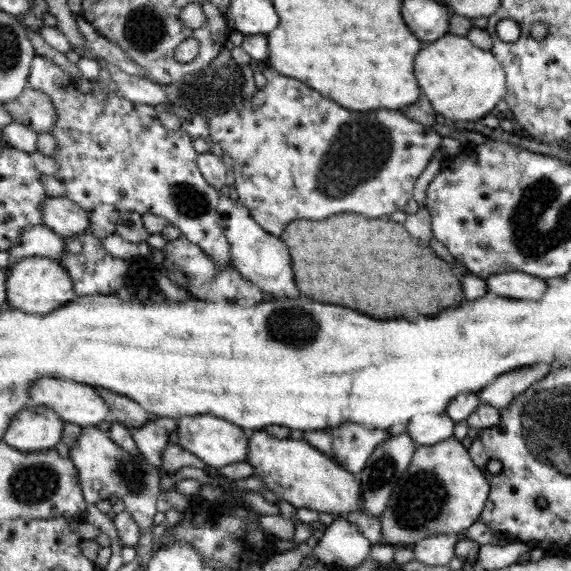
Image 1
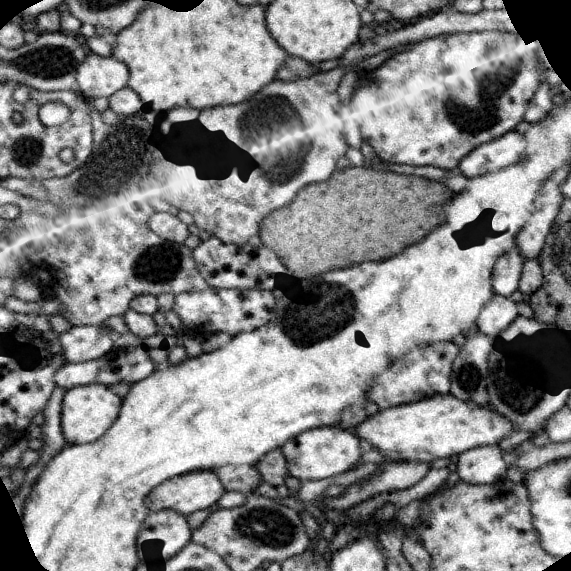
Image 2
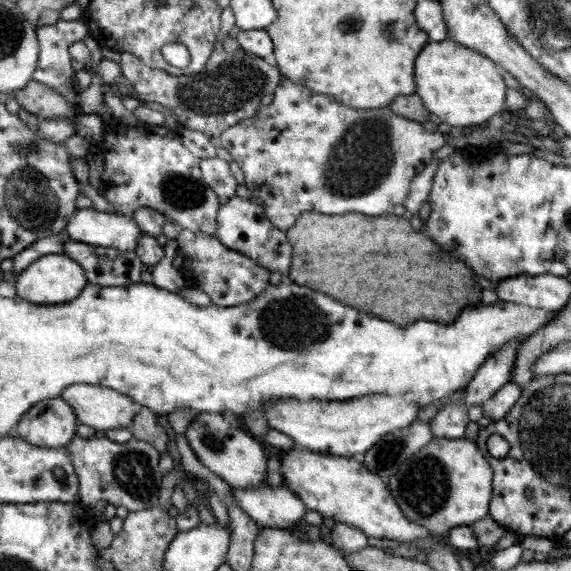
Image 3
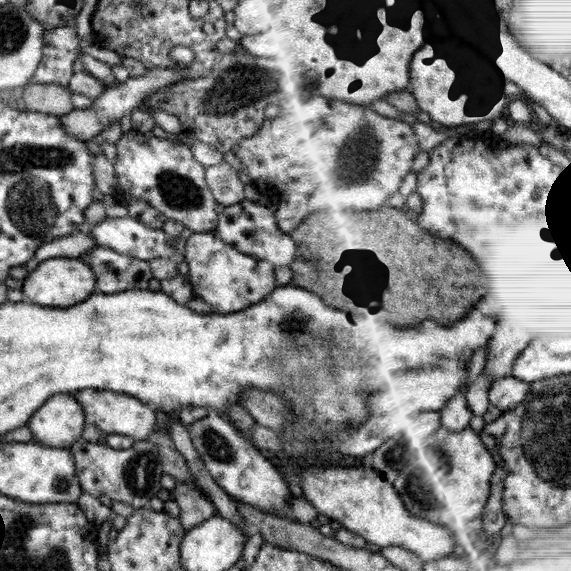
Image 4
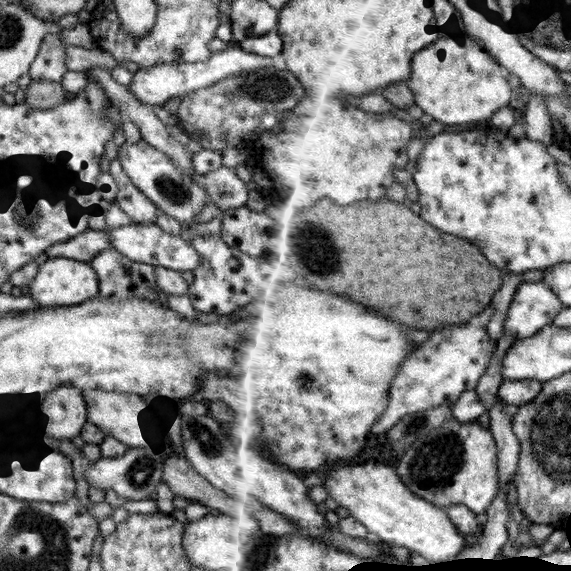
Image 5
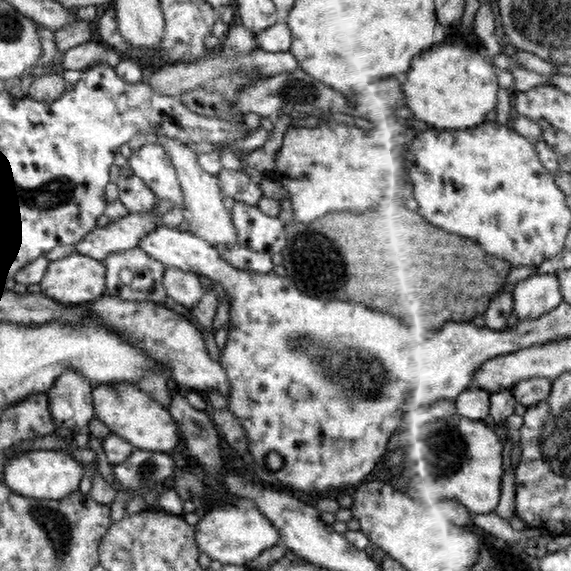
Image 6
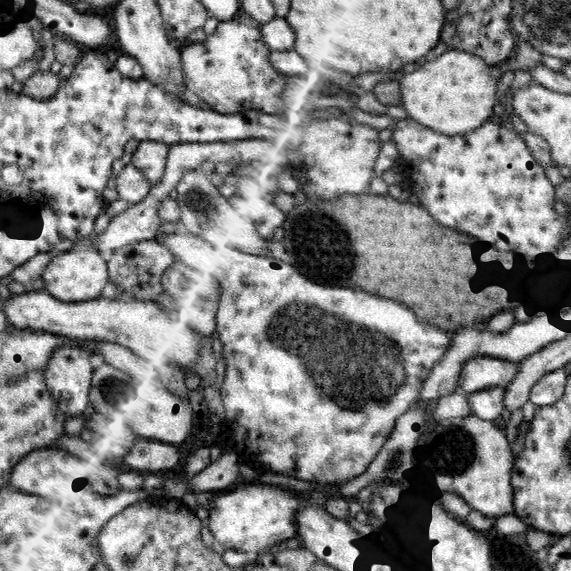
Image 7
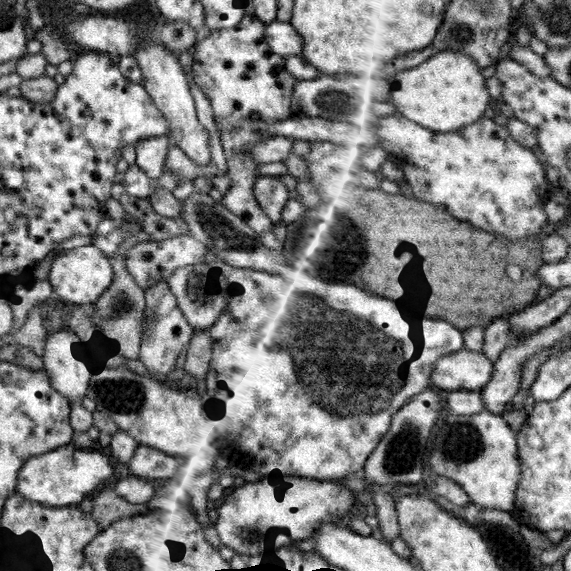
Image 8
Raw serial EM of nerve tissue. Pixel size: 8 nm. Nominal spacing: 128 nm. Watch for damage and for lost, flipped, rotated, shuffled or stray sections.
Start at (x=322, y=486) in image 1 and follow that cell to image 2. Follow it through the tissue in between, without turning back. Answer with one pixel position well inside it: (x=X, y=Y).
(x=440, y=427)

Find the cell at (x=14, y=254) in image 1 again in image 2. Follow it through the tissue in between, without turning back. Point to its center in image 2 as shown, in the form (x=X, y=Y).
(x=118, y=367)

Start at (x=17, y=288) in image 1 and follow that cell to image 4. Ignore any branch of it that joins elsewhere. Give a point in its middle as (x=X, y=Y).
(x=57, y=282)

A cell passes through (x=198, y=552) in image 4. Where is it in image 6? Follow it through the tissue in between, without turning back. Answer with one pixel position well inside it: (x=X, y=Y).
(x=229, y=536)

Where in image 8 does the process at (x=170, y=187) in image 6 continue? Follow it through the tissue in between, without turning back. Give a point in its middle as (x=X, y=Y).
(x=151, y=154)

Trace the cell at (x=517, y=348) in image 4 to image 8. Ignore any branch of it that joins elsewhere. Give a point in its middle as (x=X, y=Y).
(x=570, y=271)

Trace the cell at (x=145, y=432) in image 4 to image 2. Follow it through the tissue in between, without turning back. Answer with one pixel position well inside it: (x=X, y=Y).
(x=192, y=493)

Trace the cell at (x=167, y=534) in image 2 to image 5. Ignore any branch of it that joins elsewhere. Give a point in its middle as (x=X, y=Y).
(x=62, y=415)

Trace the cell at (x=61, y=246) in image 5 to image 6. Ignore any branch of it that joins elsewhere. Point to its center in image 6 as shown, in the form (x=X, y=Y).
(x=124, y=233)

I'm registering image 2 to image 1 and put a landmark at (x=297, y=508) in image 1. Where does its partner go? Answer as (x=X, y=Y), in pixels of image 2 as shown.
(x=421, y=464)

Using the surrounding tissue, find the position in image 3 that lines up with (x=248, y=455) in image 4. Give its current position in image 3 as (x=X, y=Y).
(x=246, y=451)

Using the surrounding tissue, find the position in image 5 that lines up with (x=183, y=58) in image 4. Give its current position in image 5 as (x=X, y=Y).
(x=179, y=61)

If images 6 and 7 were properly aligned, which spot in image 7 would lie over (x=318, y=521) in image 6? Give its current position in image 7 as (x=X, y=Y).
(x=319, y=511)

